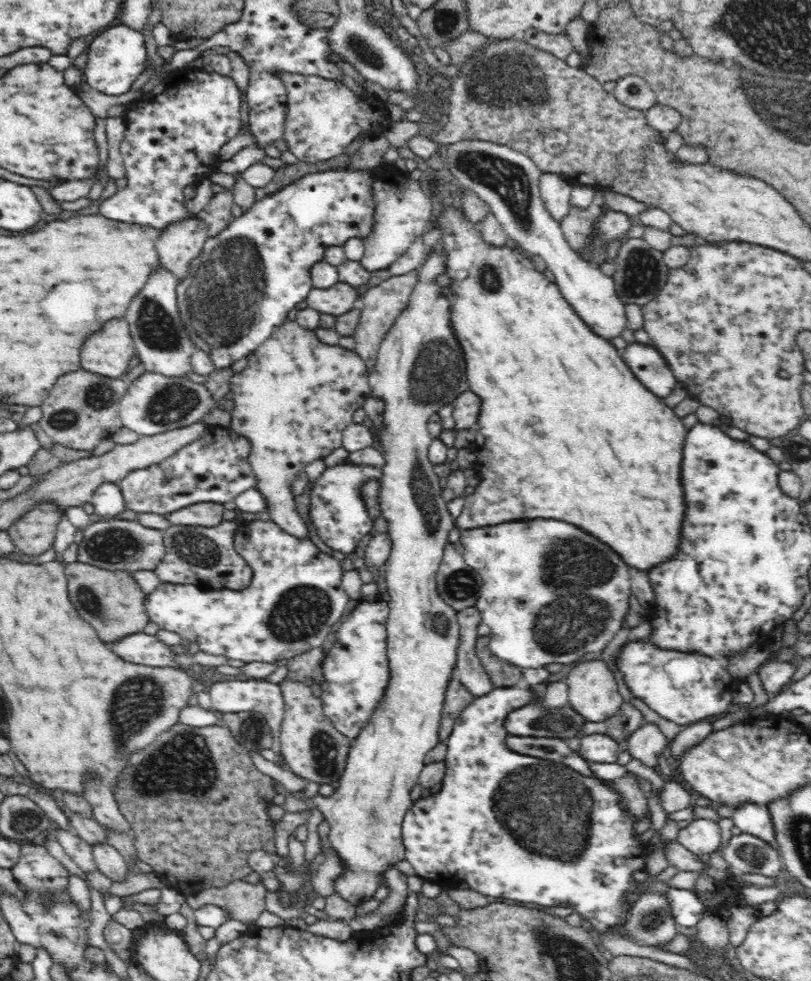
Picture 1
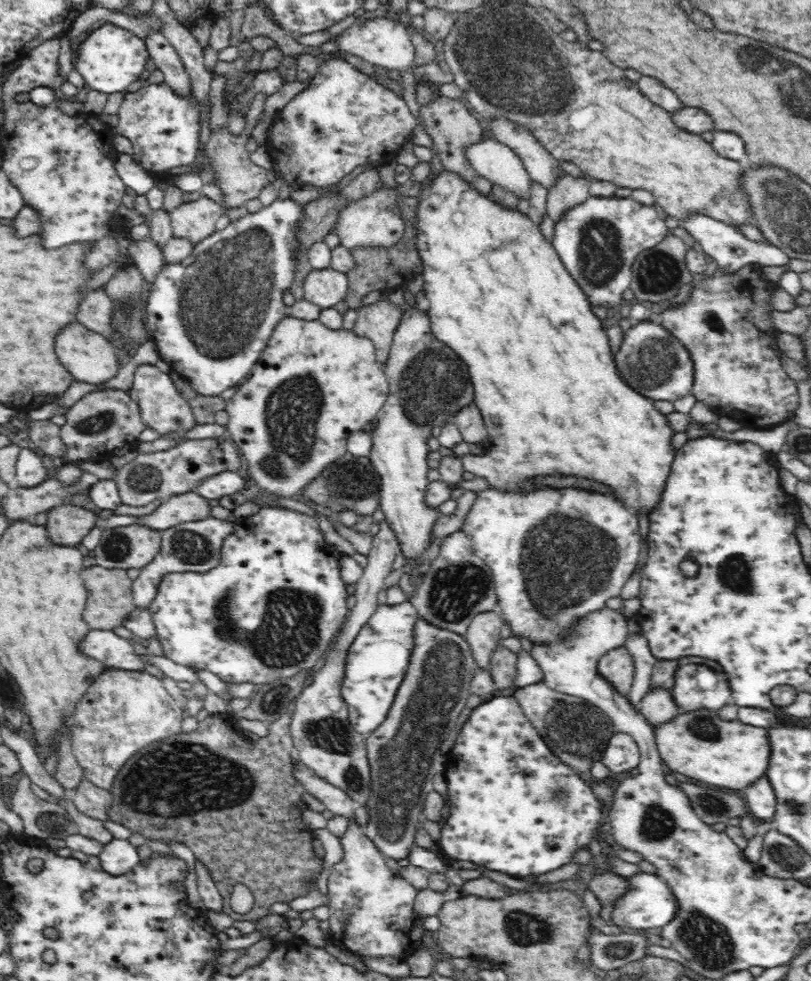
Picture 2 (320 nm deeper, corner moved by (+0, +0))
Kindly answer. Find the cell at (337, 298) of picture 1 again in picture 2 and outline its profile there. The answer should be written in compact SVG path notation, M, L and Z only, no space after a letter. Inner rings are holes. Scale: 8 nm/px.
M331 267L325 269L313 268L303 283L303 298L320 308L330 308L344 300L348 290L346 273Z

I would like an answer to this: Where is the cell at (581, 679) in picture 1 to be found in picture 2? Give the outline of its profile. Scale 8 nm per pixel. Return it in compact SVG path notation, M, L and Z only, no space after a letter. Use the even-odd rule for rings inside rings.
M625 646L616 647L601 656L598 674L616 689L616 695L628 697L635 678L635 666L628 649Z

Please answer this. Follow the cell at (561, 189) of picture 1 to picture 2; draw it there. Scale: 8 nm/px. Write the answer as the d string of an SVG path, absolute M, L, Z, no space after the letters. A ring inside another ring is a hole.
M498 118L494 122L495 140L509 146L520 156L522 164L533 181L550 190L563 174L559 160L556 160L542 144L536 144L527 132L516 131L509 120Z

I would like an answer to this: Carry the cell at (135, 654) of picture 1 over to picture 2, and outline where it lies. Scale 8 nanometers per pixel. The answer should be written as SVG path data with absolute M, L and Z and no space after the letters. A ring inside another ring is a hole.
M92 630L86 640L82 640L86 656L100 660L107 667L122 668L127 671L143 671L144 661L134 651L128 639L124 639L110 630Z

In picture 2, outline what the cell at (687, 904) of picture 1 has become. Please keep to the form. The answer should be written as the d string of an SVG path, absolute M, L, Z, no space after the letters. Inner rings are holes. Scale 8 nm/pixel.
M642 871L627 878L627 890L614 901L611 919L616 926L646 929L656 935L676 916L677 910L677 900L669 885L658 875Z

